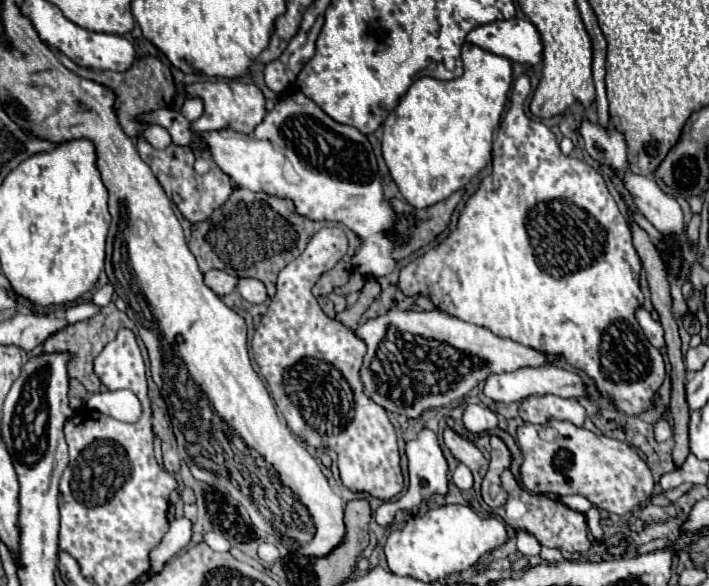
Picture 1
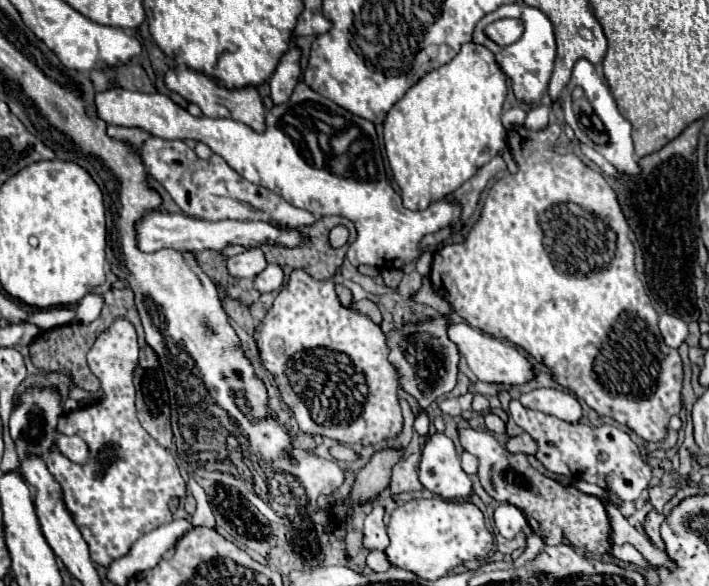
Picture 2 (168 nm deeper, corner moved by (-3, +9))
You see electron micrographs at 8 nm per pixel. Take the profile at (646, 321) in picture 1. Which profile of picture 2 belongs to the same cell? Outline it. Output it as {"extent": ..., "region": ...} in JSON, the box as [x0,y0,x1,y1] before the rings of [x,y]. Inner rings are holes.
{"extent":[658,313,688,349],"region":[[[668,313],[660,315],[658,327],[660,327],[660,333],[662,333],[662,337],[664,337],[664,341],[666,341],[668,347],[674,347],[676,349],[688,337],[686,323],[682,319],[674,317],[674,315],[668,315]]]}

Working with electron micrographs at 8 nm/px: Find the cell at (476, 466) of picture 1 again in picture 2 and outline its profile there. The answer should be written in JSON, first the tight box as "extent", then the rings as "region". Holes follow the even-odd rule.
{"extent":[458,427,610,555],"region":[[[466,427],[458,431],[458,437],[464,451],[480,459],[478,477],[484,491],[500,503],[516,505],[526,515],[532,531],[538,533],[538,537],[542,537],[548,545],[558,545],[568,539],[570,545],[582,547],[594,555],[610,551],[610,523],[606,509],[598,497],[580,493],[572,485],[564,487],[562,483],[538,473],[534,467],[530,467],[524,453],[508,453],[504,445],[500,447],[500,443],[486,431]]]}

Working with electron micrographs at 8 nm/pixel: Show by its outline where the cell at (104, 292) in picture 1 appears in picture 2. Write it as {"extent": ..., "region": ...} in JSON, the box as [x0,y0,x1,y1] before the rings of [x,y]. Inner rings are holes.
{"extent":[74,293,102,323],"region":[[[88,293],[80,301],[80,305],[76,307],[76,319],[74,321],[78,321],[78,323],[90,323],[90,321],[94,321],[98,317],[100,309],[102,309],[102,295]]]}

